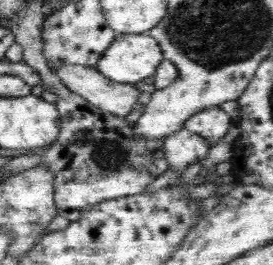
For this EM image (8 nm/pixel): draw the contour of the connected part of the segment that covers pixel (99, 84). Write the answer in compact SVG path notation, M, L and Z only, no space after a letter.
M65 64L55 73L71 92L119 118L125 118L133 110L142 93L133 84L113 82L95 67Z

